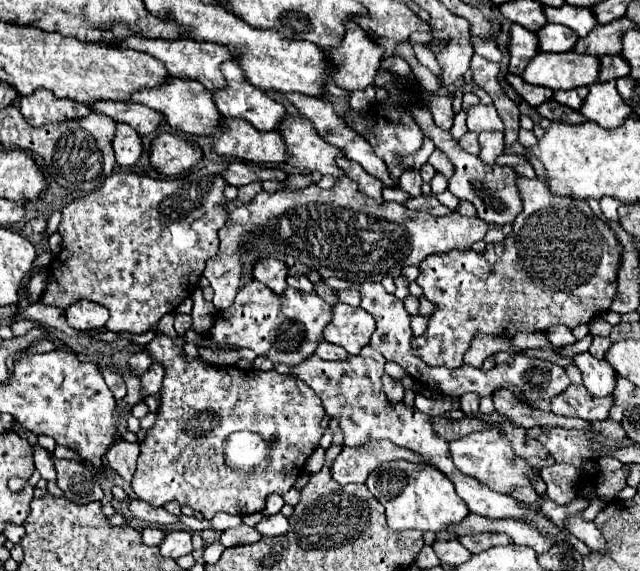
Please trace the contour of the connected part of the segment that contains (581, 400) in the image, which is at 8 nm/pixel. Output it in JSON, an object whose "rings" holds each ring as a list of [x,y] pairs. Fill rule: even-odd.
{"rings":[[[571,384],[559,396],[551,400],[551,412],[559,416],[577,416],[589,422],[605,420],[609,416],[609,408],[613,406],[613,396],[595,398],[587,392],[585,386]]]}

